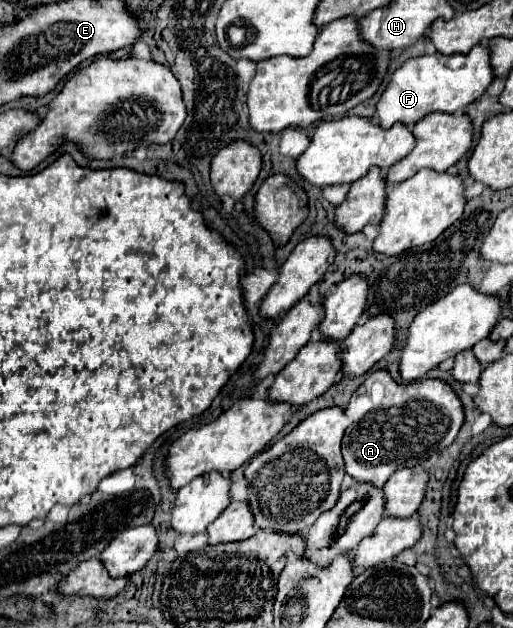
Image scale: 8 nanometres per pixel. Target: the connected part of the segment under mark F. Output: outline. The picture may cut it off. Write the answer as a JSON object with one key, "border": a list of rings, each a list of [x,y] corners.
{"border":[[[482,45],[472,47],[466,55],[422,55],[416,59],[408,59],[402,67],[398,67],[386,91],[382,93],[380,101],[376,103],[378,111],[378,125],[392,127],[394,123],[402,123],[412,127],[428,113],[456,113],[458,109],[466,107],[468,103],[476,101],[486,87],[492,83],[494,75],[488,61],[488,49]]]}

